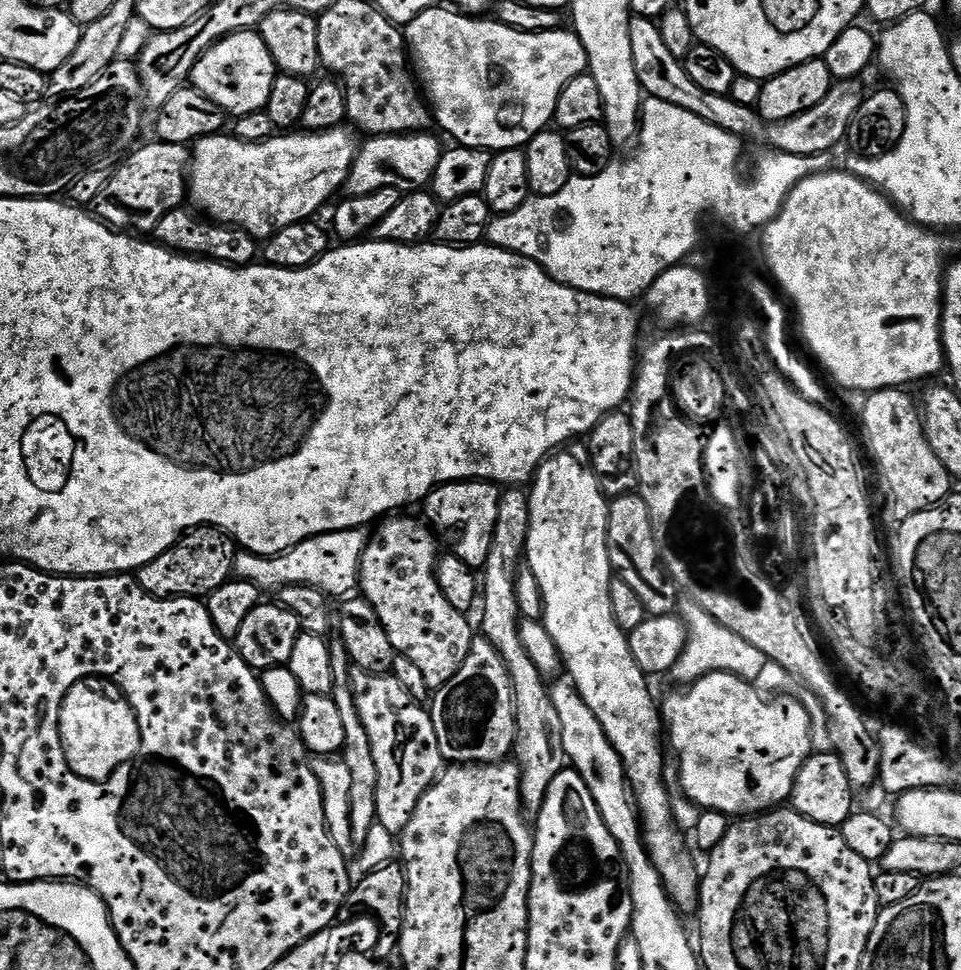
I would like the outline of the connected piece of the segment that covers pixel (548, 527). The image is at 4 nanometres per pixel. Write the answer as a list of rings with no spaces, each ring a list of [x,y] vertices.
[[[553,454],[541,464],[535,476],[530,481],[530,491],[528,492],[528,505],[530,506],[530,530],[526,538],[526,546],[524,547],[524,555],[526,557],[526,568],[532,571],[531,579],[540,589],[543,596],[543,617],[542,623],[544,629],[550,634],[550,638],[554,638],[554,646],[558,646],[560,658],[563,667],[566,669],[566,676],[576,683],[576,692],[579,703],[590,706],[590,714],[594,714],[594,718],[598,718],[598,722],[602,726],[602,730],[606,730],[606,738],[610,738],[610,742],[614,746],[614,750],[618,750],[618,754],[624,763],[624,769],[628,775],[628,783],[631,791],[634,793],[634,803],[638,809],[638,815],[642,825],[642,835],[644,844],[648,848],[648,856],[652,860],[652,865],[658,870],[660,881],[664,884],[664,888],[668,892],[668,898],[673,905],[681,913],[695,913],[700,907],[700,881],[702,879],[701,869],[696,869],[696,864],[692,861],[692,856],[688,853],[690,849],[689,841],[680,833],[680,828],[676,825],[676,820],[672,817],[672,800],[668,797],[668,788],[664,785],[664,748],[660,745],[660,736],[662,740],[662,712],[652,701],[652,692],[648,689],[649,677],[638,666],[638,662],[634,662],[634,654],[628,645],[628,637],[625,632],[618,626],[618,622],[614,618],[614,610],[612,609],[612,599],[610,598],[610,590],[612,589],[612,581],[614,579],[614,569],[610,562],[610,554],[608,553],[608,506],[610,503],[609,497],[604,495],[604,486],[599,476],[592,471],[587,463],[584,464],[576,456],[560,456],[564,454]]]

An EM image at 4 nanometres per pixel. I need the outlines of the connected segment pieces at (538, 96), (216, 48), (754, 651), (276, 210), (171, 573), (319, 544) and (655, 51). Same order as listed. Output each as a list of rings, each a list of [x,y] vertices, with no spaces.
[[[439,6],[427,8],[425,12],[418,14],[418,18],[414,18],[403,29],[404,43],[408,49],[411,67],[418,77],[419,87],[430,105],[430,111],[435,123],[437,125],[441,124],[456,139],[453,141],[462,148],[481,148],[483,152],[491,152],[493,154],[502,150],[510,150],[511,148],[523,149],[538,133],[545,131],[553,123],[556,107],[558,106],[558,98],[562,94],[562,90],[566,90],[566,82],[570,82],[588,72],[588,55],[582,46],[582,42],[576,37],[575,31],[572,30],[567,30],[568,32],[564,32],[565,30],[523,32],[517,28],[512,28],[499,19],[496,19],[497,21],[484,20],[488,18],[477,18],[475,15],[465,14],[463,11],[449,8],[439,8]]]
[[[249,30],[224,36],[216,44],[211,44],[193,66],[190,84],[206,94],[214,106],[235,118],[267,109],[277,74],[276,63],[270,50],[266,50],[266,42],[262,42],[259,31]]]
[[[687,598],[681,599],[678,604],[678,615],[684,622],[688,637],[682,654],[678,654],[678,660],[674,662],[670,673],[671,679],[674,678],[680,683],[677,685],[687,685],[691,681],[700,680],[703,676],[709,676],[715,672],[730,672],[739,680],[749,682],[756,682],[756,679],[763,674],[766,661],[762,650],[746,642],[746,638],[734,634],[734,630],[726,630],[722,622],[710,618],[710,614],[706,614],[706,610],[698,606],[698,602]]]
[[[341,126],[338,128],[329,128],[327,132],[310,132],[307,130],[296,130],[291,134],[276,134],[270,140],[263,140],[261,144],[251,144],[245,140],[240,140],[237,136],[231,134],[217,134],[214,136],[203,136],[201,140],[195,141],[190,148],[190,167],[188,170],[188,190],[186,193],[187,199],[192,200],[191,207],[197,213],[203,214],[207,219],[217,224],[227,224],[241,228],[243,232],[249,232],[251,236],[257,238],[267,238],[274,235],[278,230],[282,230],[286,226],[294,226],[295,224],[303,224],[311,221],[312,216],[332,195],[343,189],[344,182],[350,172],[350,166],[354,162],[358,151],[358,140],[355,140],[350,133],[347,132],[347,127]]]
[[[210,527],[197,528],[183,536],[170,550],[158,554],[154,562],[142,566],[138,570],[138,582],[142,590],[146,590],[151,596],[157,596],[159,600],[177,600],[180,596],[193,598],[207,598],[218,586],[222,586],[228,580],[233,579],[232,567],[236,564],[236,552],[238,548],[223,532]]]
[[[351,528],[341,532],[327,532],[321,536],[311,536],[306,542],[294,546],[283,556],[263,561],[260,572],[268,584],[305,584],[317,588],[329,598],[347,597],[355,593],[360,579],[360,559],[364,547],[368,545],[369,533],[364,528]]]
[[[633,16],[630,22],[630,47],[634,54],[634,70],[638,70],[638,82],[641,89],[648,96],[662,98],[662,102],[670,102],[674,106],[682,106],[682,110],[690,110],[690,114],[698,114],[710,126],[718,126],[730,134],[741,138],[749,136],[752,140],[765,140],[769,149],[798,154],[799,156],[822,156],[831,153],[831,148],[836,148],[845,143],[848,127],[858,110],[862,106],[866,95],[864,80],[837,80],[832,89],[810,110],[785,120],[766,123],[760,117],[756,108],[747,108],[734,102],[731,95],[710,94],[690,78],[685,70],[681,57],[670,54],[666,50],[666,42],[662,42],[660,25],[656,20]]]

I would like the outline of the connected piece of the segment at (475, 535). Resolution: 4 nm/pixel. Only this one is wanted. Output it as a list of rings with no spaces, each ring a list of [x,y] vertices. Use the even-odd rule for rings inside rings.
[[[455,480],[449,484],[438,485],[422,501],[423,519],[435,525],[441,533],[464,528],[464,533],[456,540],[454,555],[468,563],[476,572],[483,569],[486,558],[489,557],[488,541],[491,540],[494,526],[498,522],[501,491],[501,485],[491,484],[488,480]]]

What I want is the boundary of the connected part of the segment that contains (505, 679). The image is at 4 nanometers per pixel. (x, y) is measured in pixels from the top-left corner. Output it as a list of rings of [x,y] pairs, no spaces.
[[[473,639],[470,654],[466,654],[466,662],[462,662],[458,674],[454,674],[446,686],[435,689],[430,711],[434,734],[438,734],[438,750],[445,761],[452,764],[499,764],[513,755],[516,747],[516,696],[512,693],[510,674],[489,640]]]

